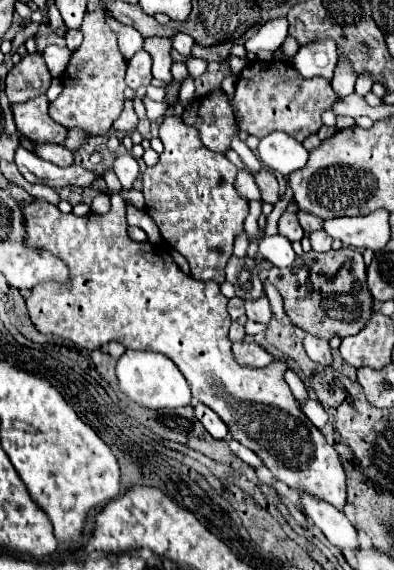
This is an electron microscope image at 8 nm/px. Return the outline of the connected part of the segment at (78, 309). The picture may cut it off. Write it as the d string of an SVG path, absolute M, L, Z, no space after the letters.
M119 194L111 196L111 210L107 214L63 214L57 206L45 200L17 204L21 206L25 218L25 246L47 250L49 254L61 258L69 268L67 282L41 282L33 286L25 298L31 322L41 334L55 334L87 350L97 350L115 340L131 350L153 350L169 356L189 382L193 398L213 408L213 412L217 412L227 424L231 438L251 448L277 480L295 490L327 500L335 508L343 510L347 494L339 454L327 444L319 428L315 428L299 408L299 402L283 378L289 368L285 360L273 360L265 368L249 368L235 362L229 340L231 318L227 314L227 298L221 294L217 282L201 282L183 274L167 248L131 240L127 236L125 200Z

